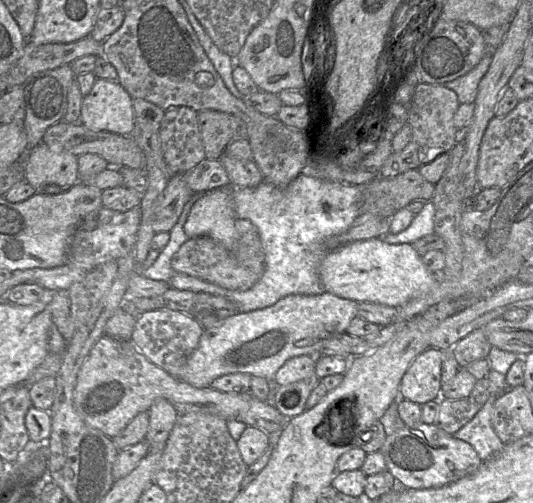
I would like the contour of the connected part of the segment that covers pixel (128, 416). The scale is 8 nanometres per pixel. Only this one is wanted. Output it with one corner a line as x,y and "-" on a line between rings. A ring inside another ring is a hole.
105,334
95,343
82,364
73,391
73,405
79,417
109,438
118,435
137,414
148,411
158,398
167,399
179,415
212,414
226,421
245,414
253,399
257,399
250,391
226,393
211,387
194,387
154,365
131,341

